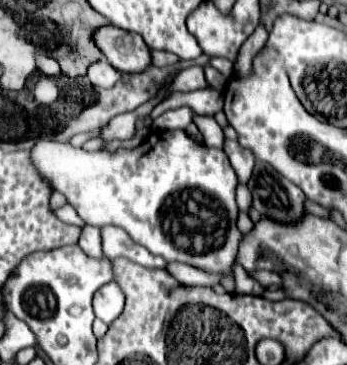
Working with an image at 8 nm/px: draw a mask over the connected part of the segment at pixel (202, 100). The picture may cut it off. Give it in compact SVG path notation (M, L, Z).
M213 87L197 89L197 91L191 91L191 93L171 93L165 101L161 101L151 111L151 115L155 119L163 111L179 109L179 107L191 107L197 115L209 115L209 117L213 117L215 113L219 113L223 109L223 95L221 95L219 89L213 89Z

